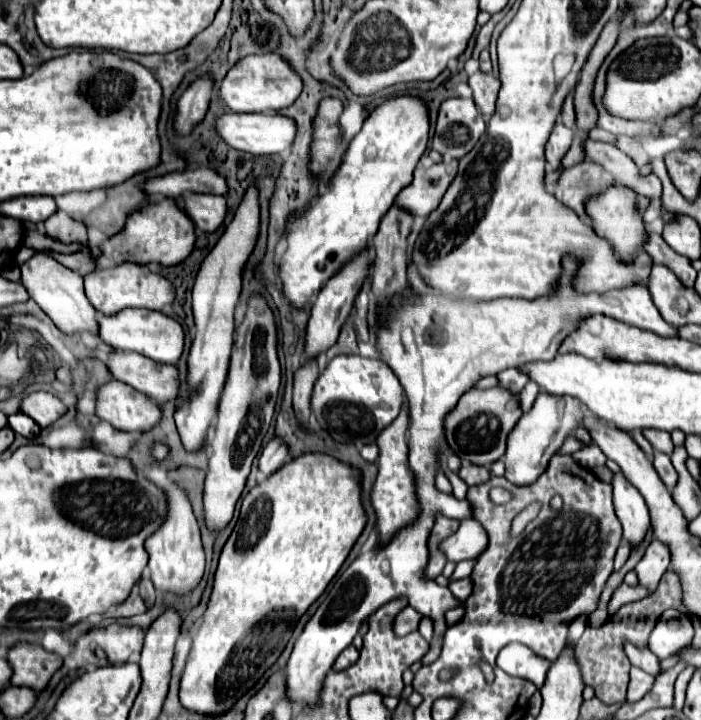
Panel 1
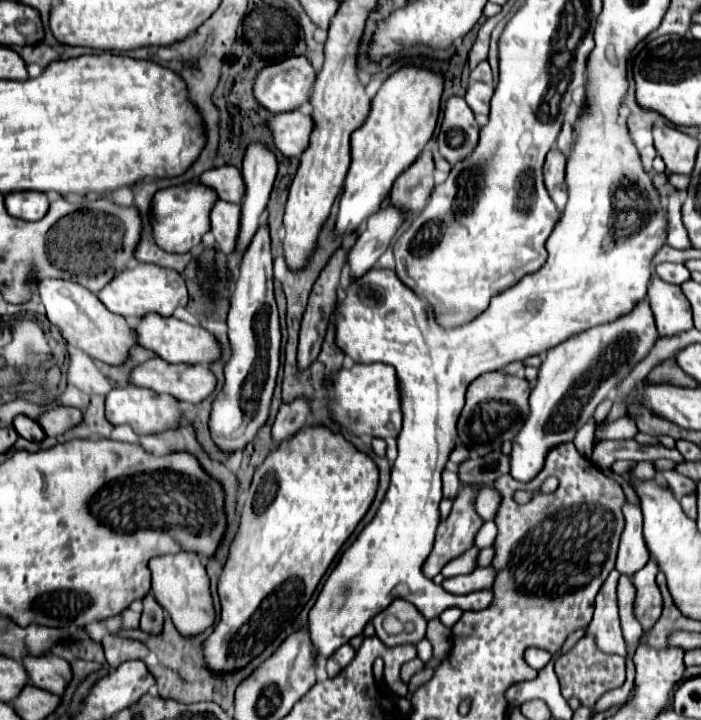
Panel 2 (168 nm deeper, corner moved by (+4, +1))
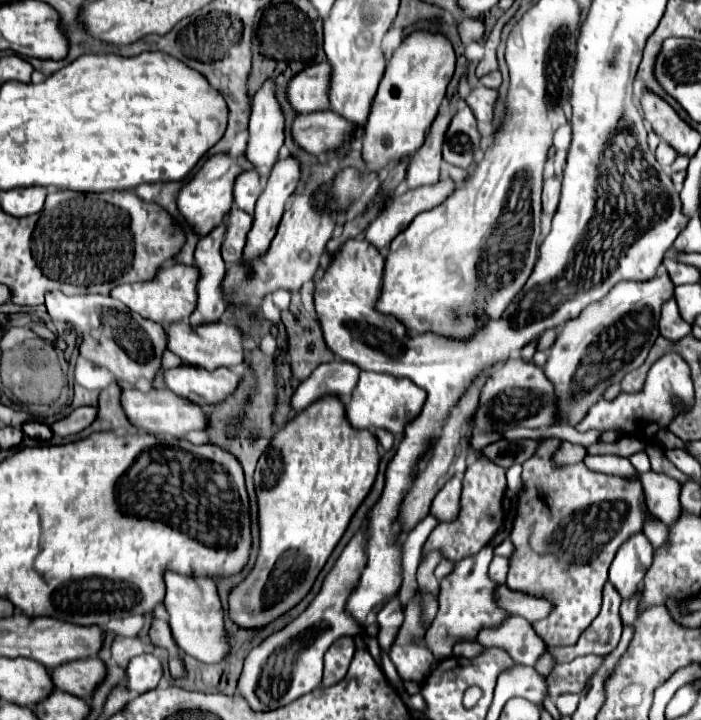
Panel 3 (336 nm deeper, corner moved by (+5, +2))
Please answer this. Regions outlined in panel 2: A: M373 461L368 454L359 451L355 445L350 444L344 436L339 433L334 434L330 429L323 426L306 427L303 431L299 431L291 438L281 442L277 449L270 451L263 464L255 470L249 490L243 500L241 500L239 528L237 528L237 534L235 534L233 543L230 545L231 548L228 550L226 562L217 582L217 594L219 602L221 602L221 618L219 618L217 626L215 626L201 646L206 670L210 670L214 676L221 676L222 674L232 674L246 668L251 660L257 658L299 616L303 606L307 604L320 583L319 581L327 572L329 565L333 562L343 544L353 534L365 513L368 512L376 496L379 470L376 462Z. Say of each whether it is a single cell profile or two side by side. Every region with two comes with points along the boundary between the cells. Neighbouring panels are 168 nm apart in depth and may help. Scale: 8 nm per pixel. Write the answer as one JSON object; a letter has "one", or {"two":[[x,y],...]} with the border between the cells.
{"A":"one"}

